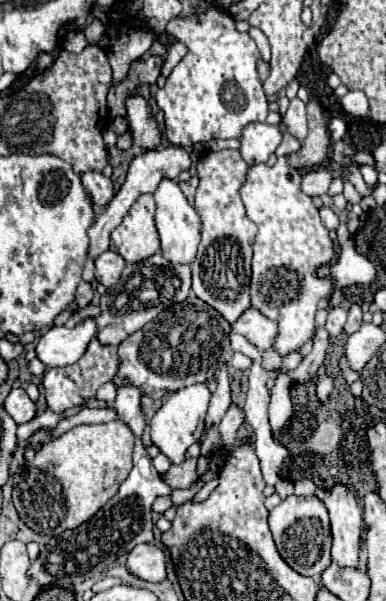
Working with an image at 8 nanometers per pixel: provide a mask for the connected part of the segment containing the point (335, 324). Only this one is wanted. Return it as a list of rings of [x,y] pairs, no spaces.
[[[335,307],[329,315],[327,315],[327,323],[325,323],[325,329],[329,331],[331,337],[337,337],[343,333],[343,325],[345,325],[345,319],[347,319],[347,309],[345,307]]]

